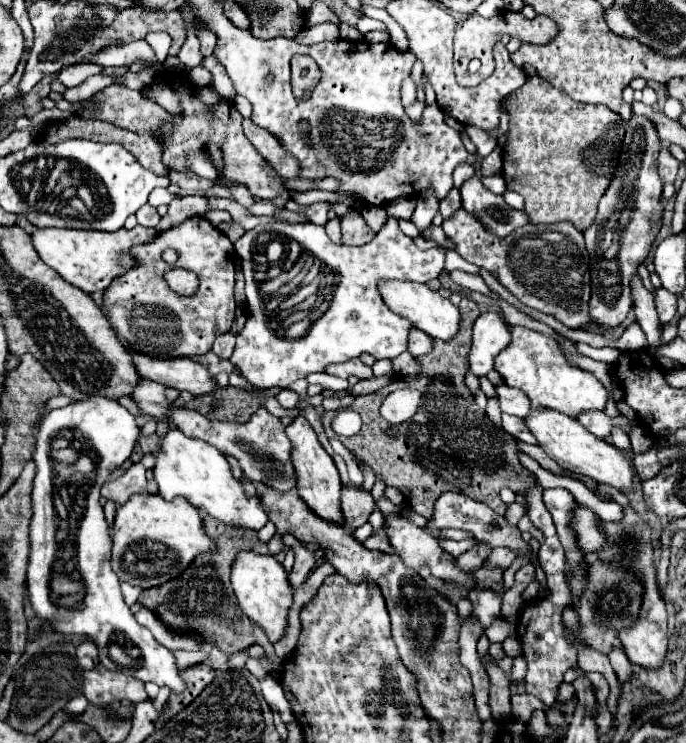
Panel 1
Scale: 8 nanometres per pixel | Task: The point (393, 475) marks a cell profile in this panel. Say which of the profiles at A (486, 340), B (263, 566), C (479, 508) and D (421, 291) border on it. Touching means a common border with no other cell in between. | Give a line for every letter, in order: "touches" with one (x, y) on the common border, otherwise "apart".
A: touches (470, 343)
B: apart
C: touches (471, 497)
D: touches (456, 331)

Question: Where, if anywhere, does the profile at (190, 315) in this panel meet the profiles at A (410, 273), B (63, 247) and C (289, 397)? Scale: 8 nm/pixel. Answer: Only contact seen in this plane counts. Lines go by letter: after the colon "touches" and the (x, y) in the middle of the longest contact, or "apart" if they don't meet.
A: touches (235, 252)
B: touches (131, 257)
C: apart

